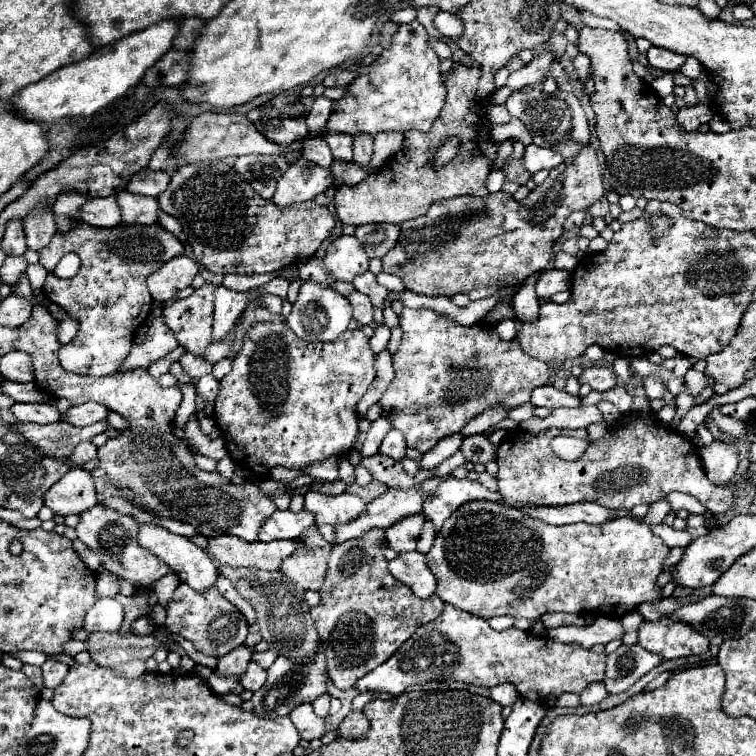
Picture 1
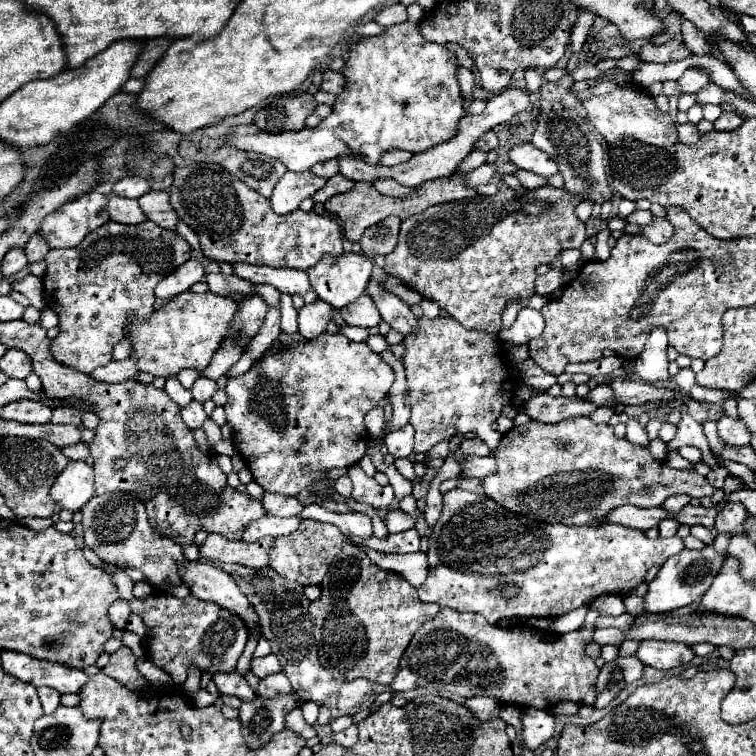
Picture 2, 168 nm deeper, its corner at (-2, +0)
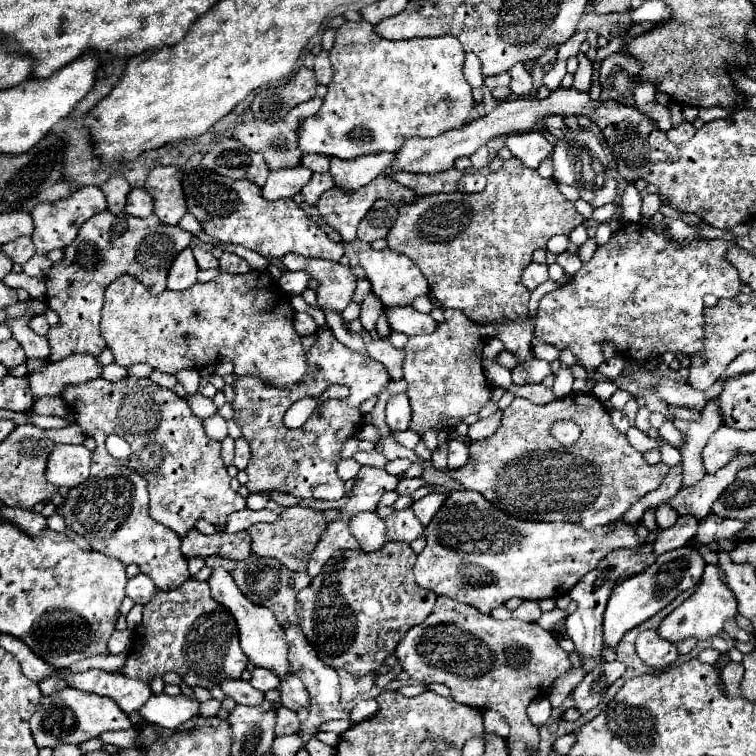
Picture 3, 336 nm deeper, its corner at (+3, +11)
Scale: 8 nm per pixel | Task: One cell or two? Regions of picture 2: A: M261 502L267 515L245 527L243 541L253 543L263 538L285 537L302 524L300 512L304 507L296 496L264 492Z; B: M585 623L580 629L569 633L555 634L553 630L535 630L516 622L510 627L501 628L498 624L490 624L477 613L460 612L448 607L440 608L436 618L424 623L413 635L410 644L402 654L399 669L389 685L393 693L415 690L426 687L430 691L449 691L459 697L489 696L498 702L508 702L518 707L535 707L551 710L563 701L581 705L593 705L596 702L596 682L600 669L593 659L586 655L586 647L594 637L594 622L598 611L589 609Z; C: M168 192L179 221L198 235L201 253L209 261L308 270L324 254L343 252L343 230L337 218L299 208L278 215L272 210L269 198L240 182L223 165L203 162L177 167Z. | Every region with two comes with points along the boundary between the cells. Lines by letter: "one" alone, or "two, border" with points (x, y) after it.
A: two, border (267, 514), (282, 517), (299, 516)
B: one
C: one

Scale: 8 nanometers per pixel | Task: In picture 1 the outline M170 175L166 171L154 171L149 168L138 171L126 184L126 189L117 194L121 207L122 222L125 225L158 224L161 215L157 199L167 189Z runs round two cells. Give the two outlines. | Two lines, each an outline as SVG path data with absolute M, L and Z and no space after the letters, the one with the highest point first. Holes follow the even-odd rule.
M149 168L138 171L126 184L125 191L147 197L158 197L167 189L170 175L166 171L154 171Z
M121 191L117 194L118 206L121 207L122 222L125 225L158 224L161 215L157 197L147 197Z

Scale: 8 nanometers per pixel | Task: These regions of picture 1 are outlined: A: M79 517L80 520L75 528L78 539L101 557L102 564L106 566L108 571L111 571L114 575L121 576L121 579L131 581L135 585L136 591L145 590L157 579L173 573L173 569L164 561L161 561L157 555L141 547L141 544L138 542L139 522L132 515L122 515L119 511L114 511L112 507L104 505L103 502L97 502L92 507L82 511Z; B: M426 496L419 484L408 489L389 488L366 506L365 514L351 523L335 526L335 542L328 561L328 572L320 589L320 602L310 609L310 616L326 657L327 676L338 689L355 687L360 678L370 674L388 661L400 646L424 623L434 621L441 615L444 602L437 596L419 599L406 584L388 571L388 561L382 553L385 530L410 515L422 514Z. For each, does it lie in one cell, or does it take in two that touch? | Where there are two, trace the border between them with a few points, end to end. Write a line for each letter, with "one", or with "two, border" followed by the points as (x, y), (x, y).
A: one
B: two, border (384, 530), (371, 529), (363, 535), (335, 542)

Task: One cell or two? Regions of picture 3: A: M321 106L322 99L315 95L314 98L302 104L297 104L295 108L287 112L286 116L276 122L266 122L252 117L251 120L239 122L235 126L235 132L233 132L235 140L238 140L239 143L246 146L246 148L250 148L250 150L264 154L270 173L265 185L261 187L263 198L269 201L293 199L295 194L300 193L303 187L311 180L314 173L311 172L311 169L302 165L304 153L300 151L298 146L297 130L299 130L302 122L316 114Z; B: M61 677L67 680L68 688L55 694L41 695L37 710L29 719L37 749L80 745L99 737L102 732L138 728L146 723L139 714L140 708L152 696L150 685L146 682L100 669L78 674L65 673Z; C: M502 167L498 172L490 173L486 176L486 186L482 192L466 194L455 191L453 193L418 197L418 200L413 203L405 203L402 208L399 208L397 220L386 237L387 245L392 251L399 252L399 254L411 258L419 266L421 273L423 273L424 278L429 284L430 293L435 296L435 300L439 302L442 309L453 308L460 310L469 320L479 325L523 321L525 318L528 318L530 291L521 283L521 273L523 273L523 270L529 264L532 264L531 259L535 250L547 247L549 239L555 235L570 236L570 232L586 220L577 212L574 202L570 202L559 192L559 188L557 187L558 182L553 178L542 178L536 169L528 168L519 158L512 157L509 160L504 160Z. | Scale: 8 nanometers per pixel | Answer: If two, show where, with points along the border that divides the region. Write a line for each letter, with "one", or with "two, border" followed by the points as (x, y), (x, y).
A: two, border (302, 165), (279, 168), (270, 172)
B: two, border (68, 687), (72, 686), (110, 697), (135, 725)
C: one

